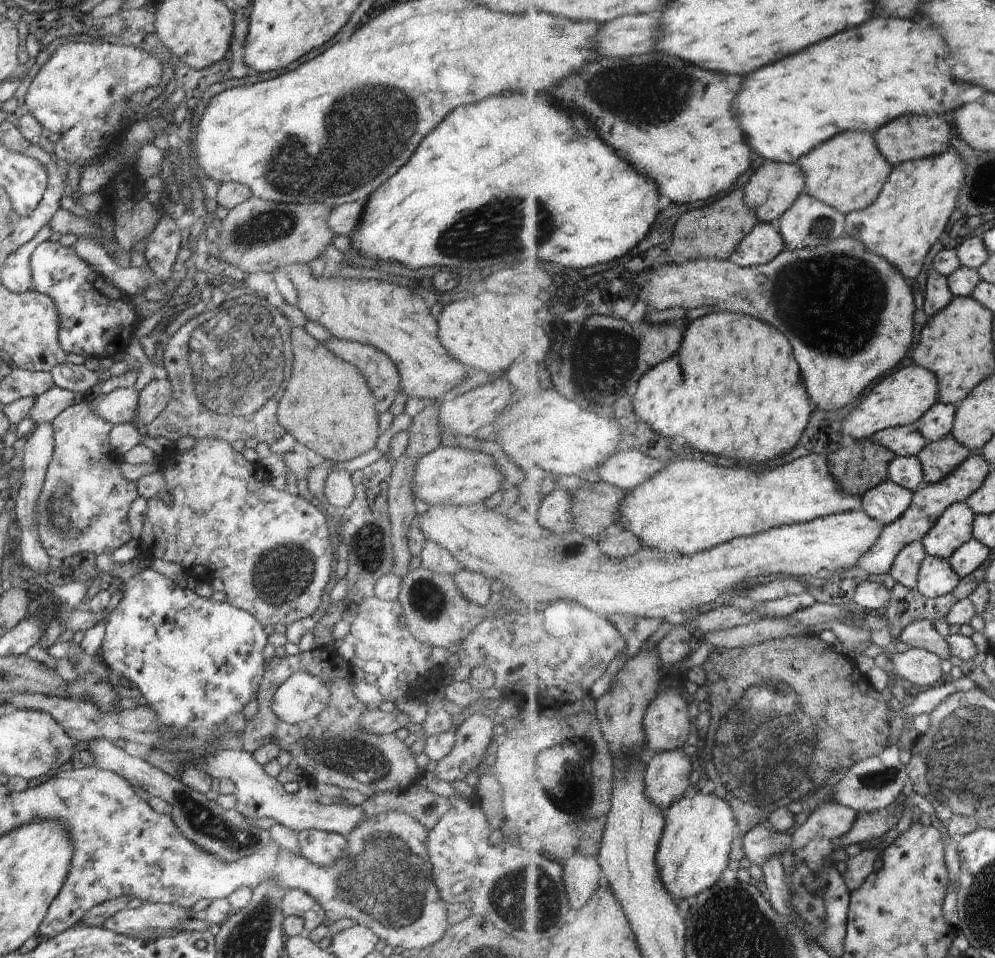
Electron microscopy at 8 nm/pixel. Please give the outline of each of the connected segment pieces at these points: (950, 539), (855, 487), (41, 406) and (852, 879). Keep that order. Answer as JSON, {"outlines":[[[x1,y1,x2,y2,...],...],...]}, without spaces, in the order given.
{"outlines":[[[968,501,954,503,923,540,928,554,951,559,975,538,977,516,975,508]],[[855,439,851,445,846,445,829,455,835,475,844,481,853,493,866,494,883,482,891,479,891,464,897,454,888,445,874,439]],[[52,387,35,398,28,415,36,423,51,423,65,408,75,404,82,396,74,391]],[[884,843,876,849,864,849,859,855,846,862,848,868,843,875,852,892,869,880,869,876,876,870,876,862,882,859,882,852,888,847,889,844]]]}

